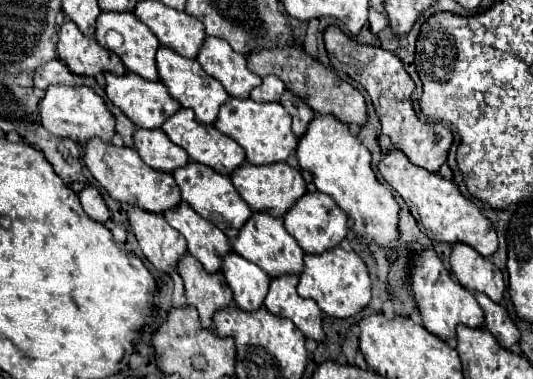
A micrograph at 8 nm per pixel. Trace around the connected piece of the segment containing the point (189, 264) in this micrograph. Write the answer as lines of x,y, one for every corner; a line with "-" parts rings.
184,254
176,268
186,286
186,302
198,310
204,328
212,326
212,314
232,304
232,290
224,274
206,272
192,254

